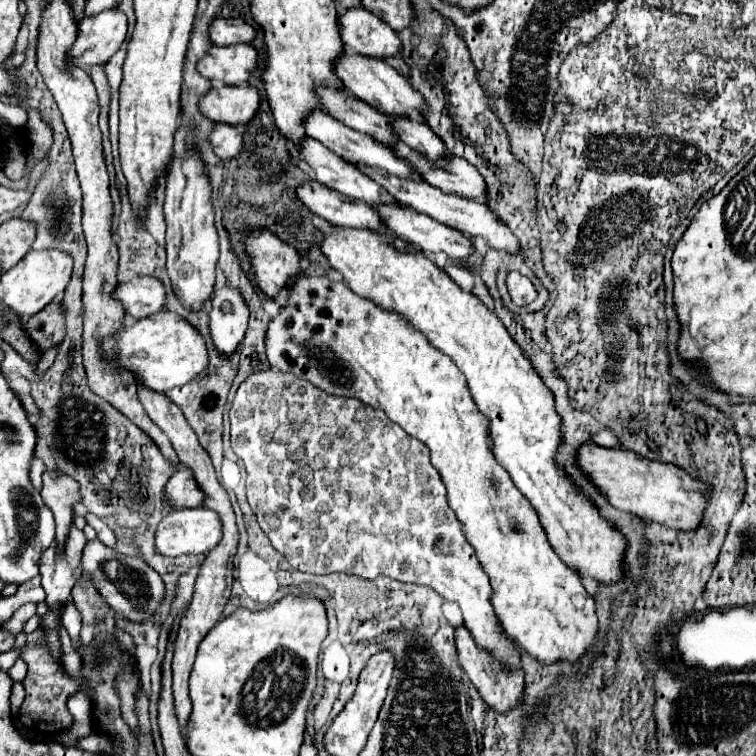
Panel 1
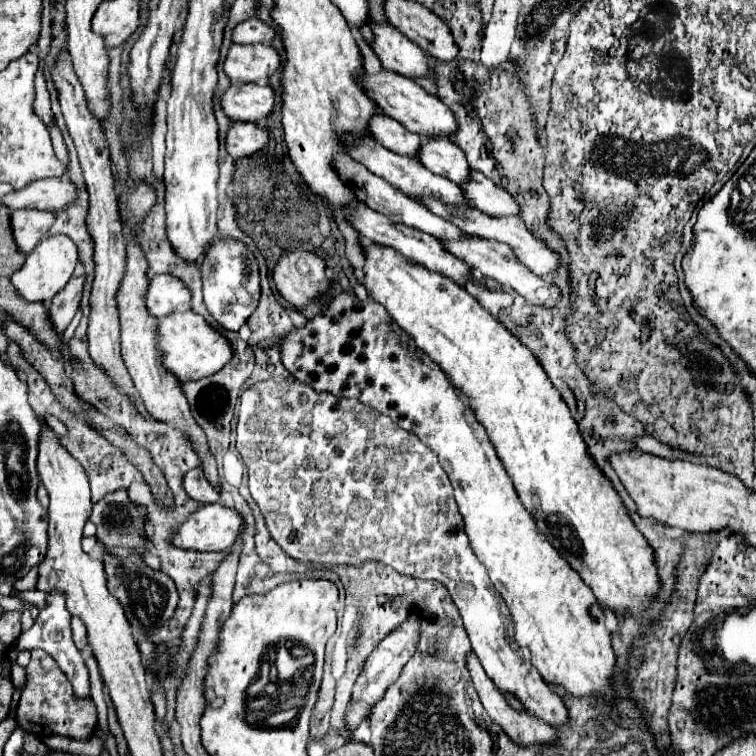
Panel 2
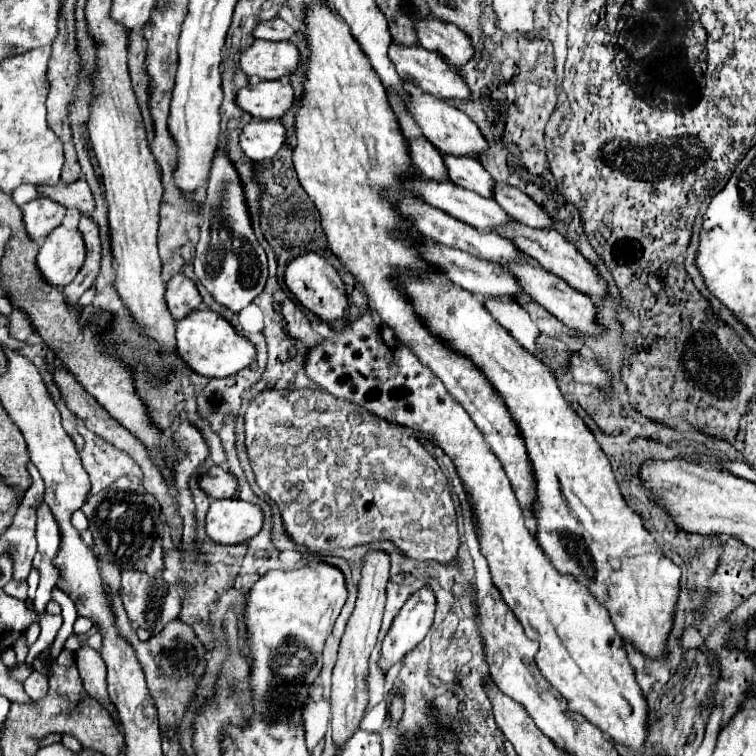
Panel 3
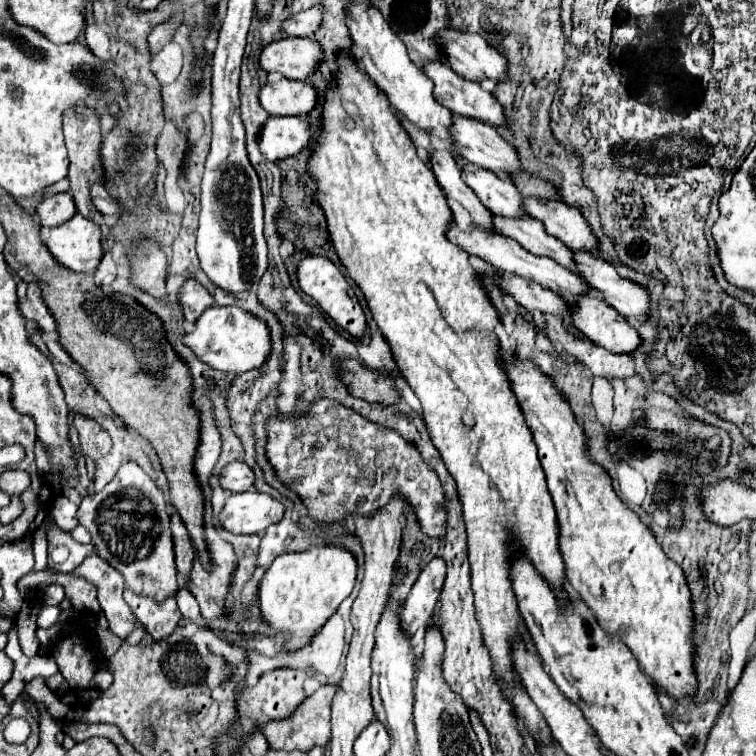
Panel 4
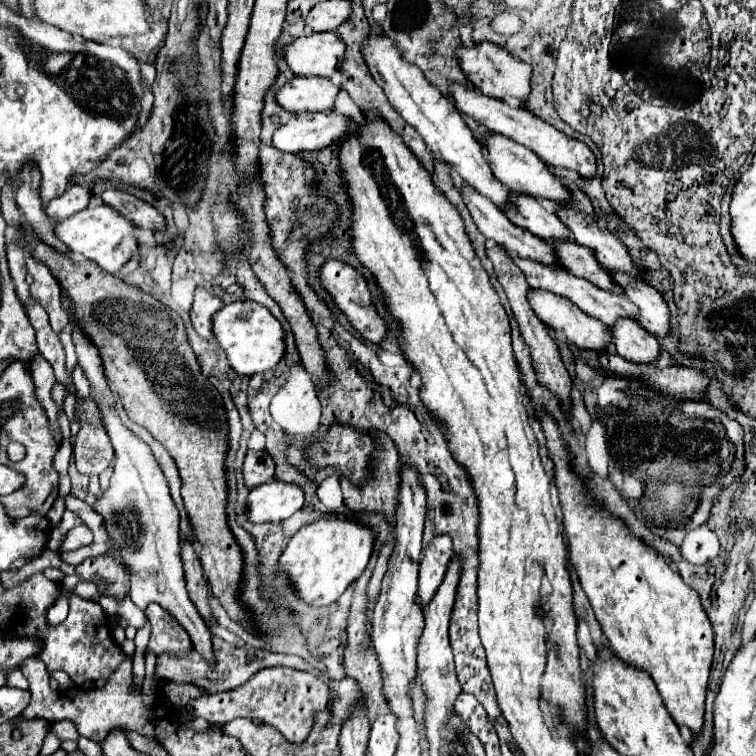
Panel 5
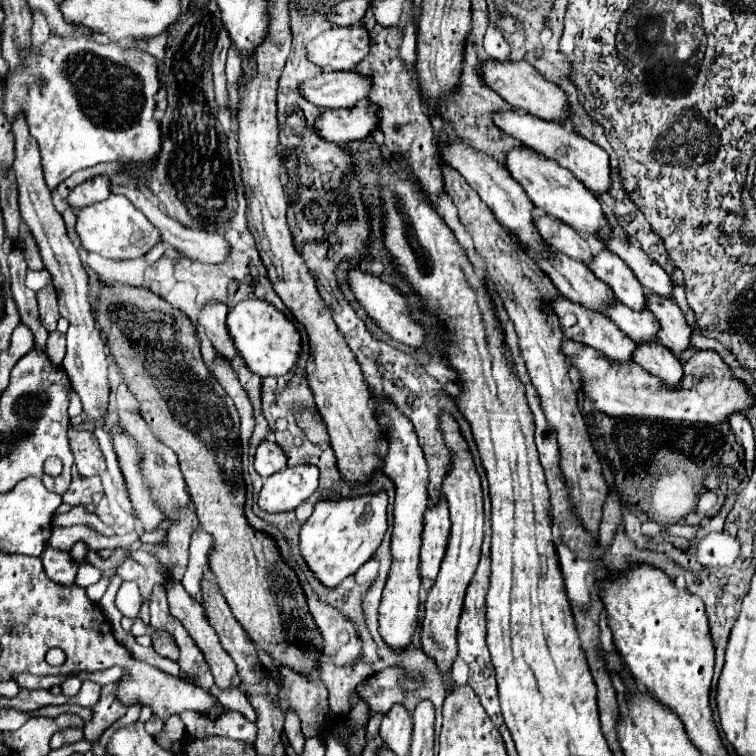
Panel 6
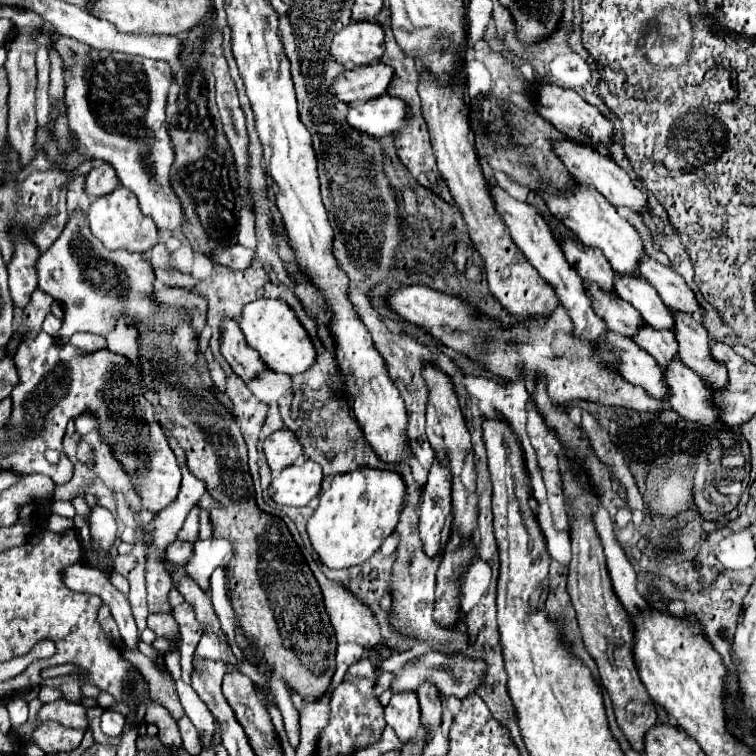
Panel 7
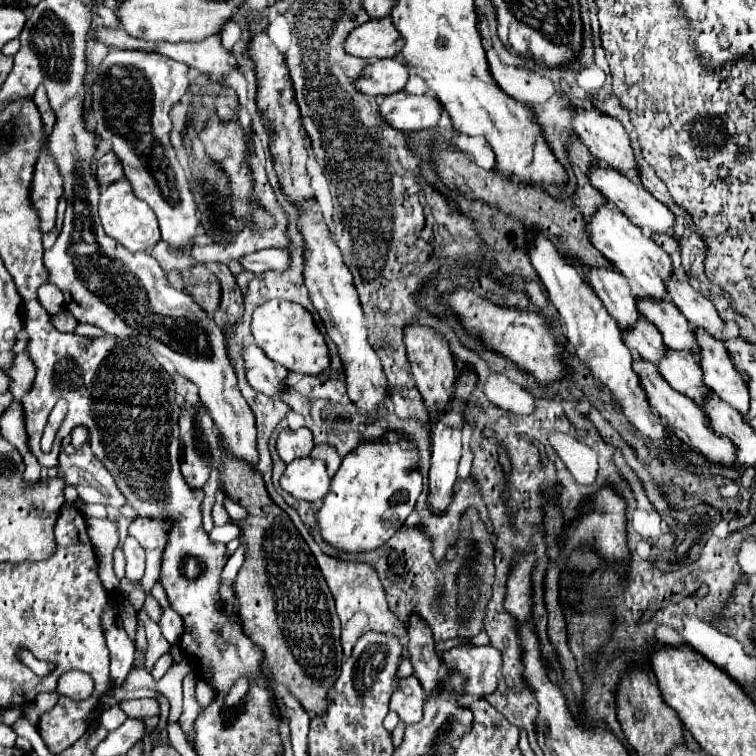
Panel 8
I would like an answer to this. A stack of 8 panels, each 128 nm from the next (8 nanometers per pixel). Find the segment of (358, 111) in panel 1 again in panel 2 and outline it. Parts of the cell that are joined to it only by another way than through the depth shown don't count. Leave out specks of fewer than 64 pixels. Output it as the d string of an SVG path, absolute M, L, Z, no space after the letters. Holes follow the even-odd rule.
M382 112L372 118L372 134L382 146L390 148L400 156L420 158L420 146L422 146L420 136L416 136L414 132L404 128L404 124L396 122L394 118Z

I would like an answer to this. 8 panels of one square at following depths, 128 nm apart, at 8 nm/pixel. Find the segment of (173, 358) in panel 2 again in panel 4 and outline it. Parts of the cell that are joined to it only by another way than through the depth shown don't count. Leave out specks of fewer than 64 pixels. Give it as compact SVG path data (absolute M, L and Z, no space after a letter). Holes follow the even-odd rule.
M210 306L200 320L196 322L194 330L184 336L184 344L190 346L200 360L210 364L212 368L238 376L252 368L262 368L268 362L272 350L272 338L268 332L268 324L254 316L252 312L238 308L238 306Z

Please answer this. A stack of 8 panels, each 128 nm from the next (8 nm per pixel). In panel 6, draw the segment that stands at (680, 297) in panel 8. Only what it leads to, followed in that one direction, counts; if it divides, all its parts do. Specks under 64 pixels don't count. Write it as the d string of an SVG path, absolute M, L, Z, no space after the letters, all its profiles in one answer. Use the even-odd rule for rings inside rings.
M610 238L604 244L608 246L608 250L618 254L636 272L636 278L646 290L652 290L662 298L672 298L674 288L672 288L670 274L666 274L660 264L648 258L648 254L644 254L638 244L630 244L618 238Z

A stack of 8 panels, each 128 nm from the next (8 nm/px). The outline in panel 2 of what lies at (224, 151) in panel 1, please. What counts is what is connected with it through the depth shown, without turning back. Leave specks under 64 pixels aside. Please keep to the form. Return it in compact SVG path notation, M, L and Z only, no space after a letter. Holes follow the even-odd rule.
M234 122L232 128L228 130L226 150L230 156L238 160L260 152L262 148L268 146L268 142L270 142L268 128L262 128L252 122Z

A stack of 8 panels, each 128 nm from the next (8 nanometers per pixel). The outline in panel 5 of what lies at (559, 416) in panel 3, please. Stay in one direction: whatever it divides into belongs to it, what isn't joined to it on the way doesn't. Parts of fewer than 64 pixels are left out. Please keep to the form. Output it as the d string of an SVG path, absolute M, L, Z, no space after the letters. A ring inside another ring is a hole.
M542 416L540 426L554 462L570 560L610 648L626 664L650 674L676 724L698 734L704 724L704 700L714 654L712 624L700 604L698 592L684 584L680 574L672 572L656 550L632 536L618 518L586 496L582 480L568 466L568 452L554 420Z

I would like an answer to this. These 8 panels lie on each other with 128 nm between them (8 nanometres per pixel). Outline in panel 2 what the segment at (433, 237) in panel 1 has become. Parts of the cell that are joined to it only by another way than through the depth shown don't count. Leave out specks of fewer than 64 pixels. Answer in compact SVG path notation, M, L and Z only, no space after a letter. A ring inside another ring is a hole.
M468 238L468 240L454 240L454 242L444 242L444 246L458 256L460 260L464 260L466 264L470 264L476 272L480 272L482 276L494 278L498 280L502 286L516 290L528 304L536 304L536 306L546 306L546 308L554 308L560 300L562 300L562 292L556 284L542 280L540 276L536 276L534 272L530 272L528 268L524 268L524 264L518 262L516 254L512 252L512 248L508 248L506 244L500 244L496 240L484 240L484 238Z

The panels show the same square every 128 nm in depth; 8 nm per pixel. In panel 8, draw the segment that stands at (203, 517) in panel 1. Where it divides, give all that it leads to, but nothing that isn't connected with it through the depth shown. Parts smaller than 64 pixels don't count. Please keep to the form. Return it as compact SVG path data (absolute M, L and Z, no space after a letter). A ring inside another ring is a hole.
M306 456L306 458L296 458L286 466L280 484L294 498L320 502L330 492L332 478L328 476L326 464L322 460Z

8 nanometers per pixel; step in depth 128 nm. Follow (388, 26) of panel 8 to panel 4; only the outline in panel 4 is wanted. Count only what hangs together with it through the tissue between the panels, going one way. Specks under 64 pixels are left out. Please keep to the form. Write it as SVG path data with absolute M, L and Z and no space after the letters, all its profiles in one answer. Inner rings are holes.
M282 38L268 44L260 54L266 72L280 72L290 80L308 80L324 58L324 50L310 38Z

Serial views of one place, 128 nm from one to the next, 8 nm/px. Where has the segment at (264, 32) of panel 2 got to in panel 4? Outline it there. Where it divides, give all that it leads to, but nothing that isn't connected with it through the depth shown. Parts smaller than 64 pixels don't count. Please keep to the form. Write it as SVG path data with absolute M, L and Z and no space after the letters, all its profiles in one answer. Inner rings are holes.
M312 6L296 16L284 20L284 34L286 36L314 36L316 30L322 26L324 8Z

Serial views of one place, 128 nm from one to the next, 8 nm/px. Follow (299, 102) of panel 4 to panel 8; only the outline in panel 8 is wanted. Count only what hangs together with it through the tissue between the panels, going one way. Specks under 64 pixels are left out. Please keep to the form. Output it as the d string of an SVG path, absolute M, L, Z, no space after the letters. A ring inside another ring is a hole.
M384 58L376 60L374 64L370 62L362 76L356 80L356 88L364 94L394 94L404 90L408 82L408 68L406 64L398 62L396 58Z

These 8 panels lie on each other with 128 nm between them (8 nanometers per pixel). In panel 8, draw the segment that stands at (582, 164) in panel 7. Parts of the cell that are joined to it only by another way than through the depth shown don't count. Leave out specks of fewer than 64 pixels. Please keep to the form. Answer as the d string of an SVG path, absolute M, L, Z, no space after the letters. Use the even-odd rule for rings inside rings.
M596 166L592 170L590 182L608 196L608 200L622 212L626 214L638 228L642 228L648 234L672 234L672 228L676 224L676 216L662 204L658 202L646 188L638 188L636 182L632 182L630 178L626 178L624 174L612 170L612 168L604 168L604 166Z

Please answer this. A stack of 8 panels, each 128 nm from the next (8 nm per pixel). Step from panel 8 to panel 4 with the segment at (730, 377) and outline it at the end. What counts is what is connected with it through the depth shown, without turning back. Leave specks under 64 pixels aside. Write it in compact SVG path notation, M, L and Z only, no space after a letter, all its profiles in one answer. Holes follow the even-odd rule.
M574 252L578 272L592 290L602 292L602 298L632 322L644 324L650 312L650 292L646 286L622 278L616 268L590 252Z

